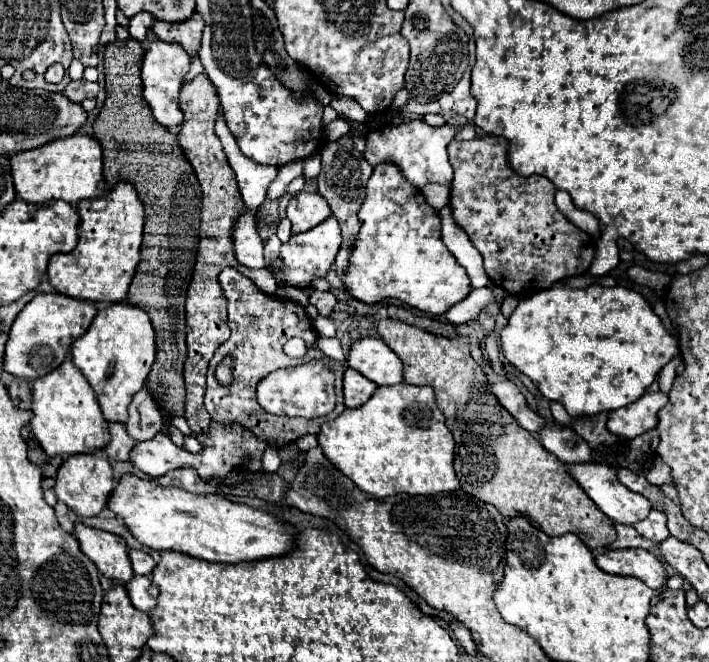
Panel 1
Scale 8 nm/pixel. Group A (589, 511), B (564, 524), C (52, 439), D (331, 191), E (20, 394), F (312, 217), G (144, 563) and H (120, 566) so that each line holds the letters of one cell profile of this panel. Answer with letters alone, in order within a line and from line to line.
A B
C
D
E
F
G
H

